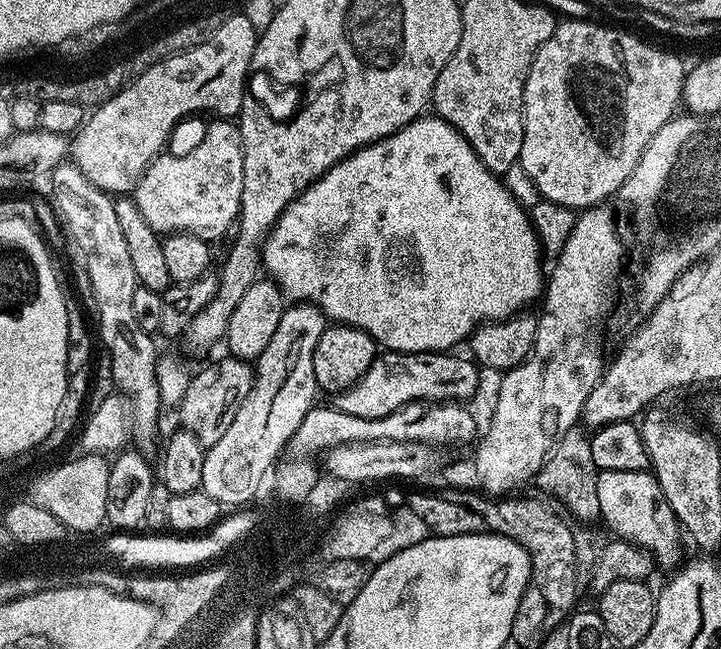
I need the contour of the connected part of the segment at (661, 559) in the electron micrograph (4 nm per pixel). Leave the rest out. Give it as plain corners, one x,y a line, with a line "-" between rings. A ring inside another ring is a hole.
599,471
597,492
602,523
612,531
613,537
640,545
659,567
661,564
664,568
675,569
681,563
682,529
676,521
674,510
670,510
670,502
666,502
666,494
662,494
662,486
658,486
651,471

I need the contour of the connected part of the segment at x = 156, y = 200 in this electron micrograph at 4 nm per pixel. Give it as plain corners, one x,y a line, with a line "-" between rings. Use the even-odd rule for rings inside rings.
228,118
213,119
204,137
181,156
154,157
134,189
142,218
161,234
189,232
215,242
233,231
242,202
242,162
246,140
-
241,136
241,137
240,137
-
245,144
245,145
244,145

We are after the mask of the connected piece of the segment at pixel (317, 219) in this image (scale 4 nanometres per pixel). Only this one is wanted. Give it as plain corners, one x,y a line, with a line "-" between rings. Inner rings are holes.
425,114
402,126
402,130
394,135
351,152
342,162
319,176
309,188
304,189
301,196
288,203
272,231
264,237
262,268
289,301
315,304
329,321
362,330
381,349
394,352
448,352
455,349
452,348
455,344
463,340
465,343
481,324
507,320
509,316
527,309
524,308
527,304
535,300
537,303
541,299
546,287
546,264
544,268
540,256
540,240
536,237
531,215
525,205
512,196
512,191
499,175
493,174
476,157
472,143
458,129
435,114

